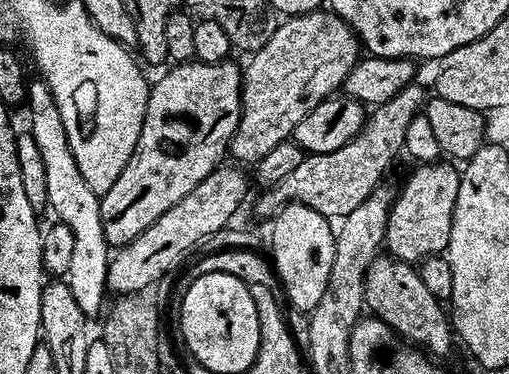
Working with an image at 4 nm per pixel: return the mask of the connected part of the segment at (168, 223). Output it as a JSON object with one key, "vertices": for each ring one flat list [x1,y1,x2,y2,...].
{"vertices":[[221,163,217,165,214,171,210,171,210,175,206,175,206,179,202,179,202,183,198,183,198,187,194,187,194,191,190,191,190,195,186,195,182,199,178,199,178,203,174,203,174,207,170,207,170,211,162,211,162,215,158,215,158,219,154,219,154,223,150,223,150,227,146,227,146,231,142,231,142,235,138,235,130,243,119,246,111,254,108,262,108,287,113,294,116,295,140,295,150,290,162,279,166,272,176,269,177,266,188,257,189,254,197,248,195,239,199,238,202,242,207,242,218,231,222,231,230,225,231,217,240,209,240,204,248,197,248,181,250,185,250,177,243,173,241,166,236,163]]}

